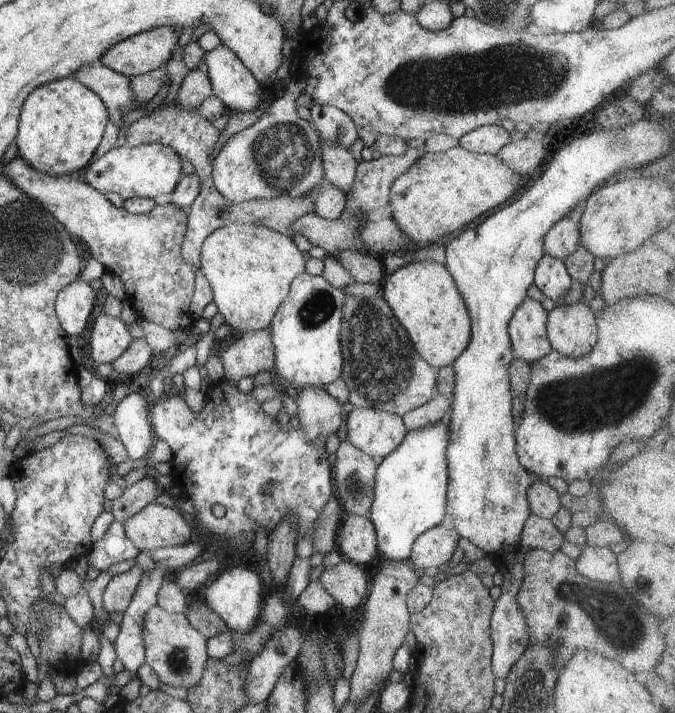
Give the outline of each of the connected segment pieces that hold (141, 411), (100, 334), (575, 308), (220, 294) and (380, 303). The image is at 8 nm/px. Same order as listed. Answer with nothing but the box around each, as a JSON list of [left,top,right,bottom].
[[114,392,155,460],[90,312,132,365],[547,302,597,359],[199,223,305,334],[341,294,439,417]]

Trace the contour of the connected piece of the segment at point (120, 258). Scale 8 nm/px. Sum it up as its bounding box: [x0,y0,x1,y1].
[4,156,198,332]

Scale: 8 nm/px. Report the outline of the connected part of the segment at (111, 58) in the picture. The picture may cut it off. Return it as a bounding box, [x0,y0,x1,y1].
[100,27,180,78]

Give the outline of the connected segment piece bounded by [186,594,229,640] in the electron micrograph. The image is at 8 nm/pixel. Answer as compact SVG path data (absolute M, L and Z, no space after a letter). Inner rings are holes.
M196 594L191 595L189 612L186 616L190 625L207 640L229 630L223 619L210 611L210 608L207 608L207 605Z

